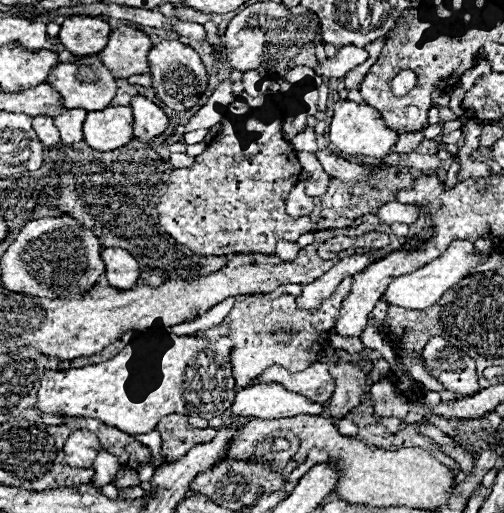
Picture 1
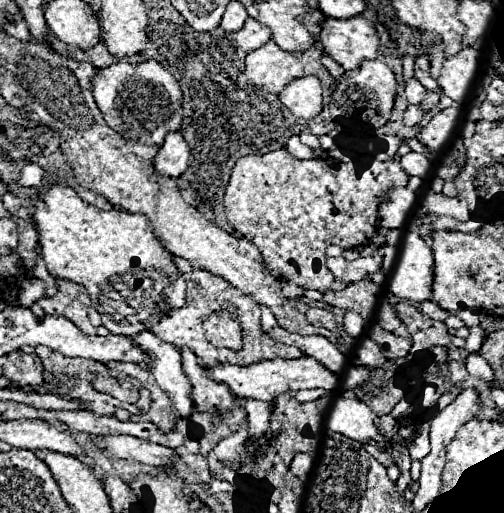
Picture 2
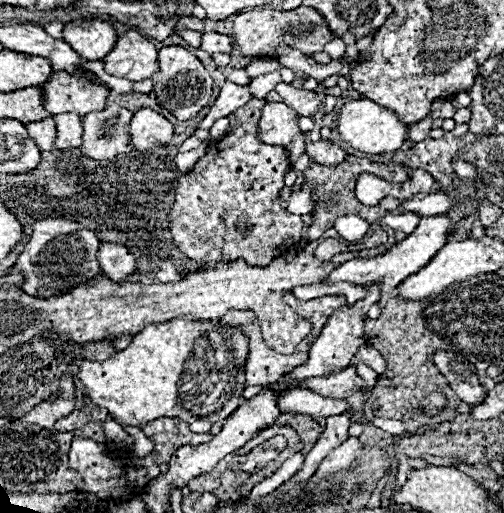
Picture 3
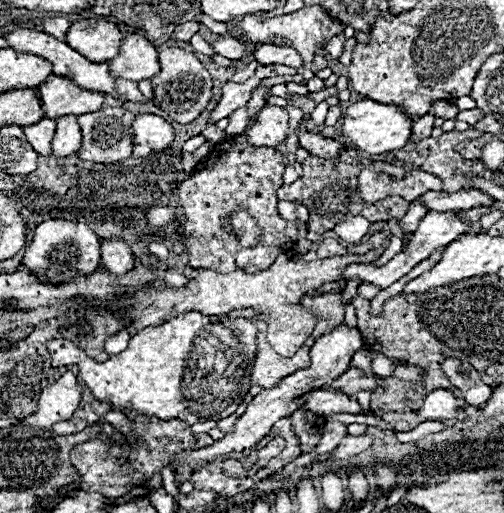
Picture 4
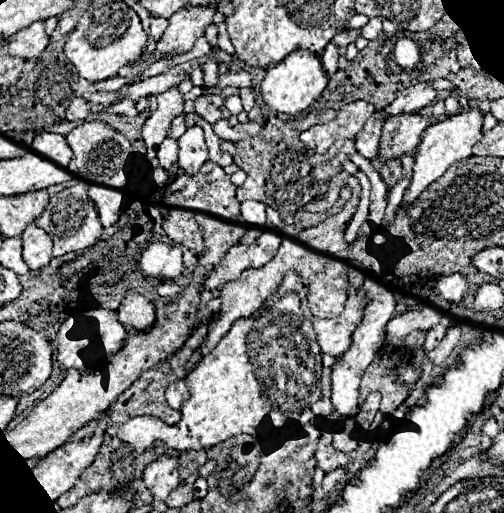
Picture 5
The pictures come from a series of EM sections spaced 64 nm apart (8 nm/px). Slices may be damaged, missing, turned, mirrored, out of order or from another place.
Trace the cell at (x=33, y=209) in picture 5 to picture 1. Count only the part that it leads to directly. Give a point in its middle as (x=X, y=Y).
(x=86, y=85)

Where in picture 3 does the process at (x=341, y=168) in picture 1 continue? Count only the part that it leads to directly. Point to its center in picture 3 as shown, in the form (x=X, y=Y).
(x=326, y=153)

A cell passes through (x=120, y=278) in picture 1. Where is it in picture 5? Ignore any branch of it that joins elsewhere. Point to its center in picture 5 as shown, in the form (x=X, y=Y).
(x=137, y=311)

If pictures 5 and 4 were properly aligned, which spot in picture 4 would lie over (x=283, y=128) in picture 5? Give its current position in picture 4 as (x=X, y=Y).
(x=352, y=156)

